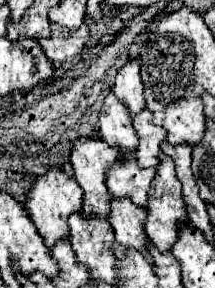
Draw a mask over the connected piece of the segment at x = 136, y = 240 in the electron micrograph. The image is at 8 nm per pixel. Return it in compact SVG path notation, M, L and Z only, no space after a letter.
M122 197L122 201L112 199L108 221L110 221L114 235L116 235L116 247L114 247L116 257L124 257L126 245L130 245L152 263L150 253L146 253L146 239L148 237L142 227L144 219L146 219L146 209L142 209L140 205L126 201L126 197Z

